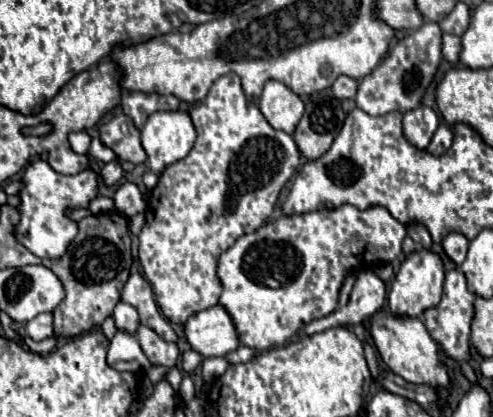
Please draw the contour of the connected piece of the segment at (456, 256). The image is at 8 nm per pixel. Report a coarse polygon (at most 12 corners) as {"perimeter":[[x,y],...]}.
{"perimeter":[[463,234],[443,240],[445,254],[459,266],[469,240]]}

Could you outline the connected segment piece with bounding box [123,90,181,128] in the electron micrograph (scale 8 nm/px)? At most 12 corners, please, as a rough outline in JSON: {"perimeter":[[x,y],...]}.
{"perimeter":[[125,90],[125,114],[137,128],[157,110],[177,110],[175,96]]}

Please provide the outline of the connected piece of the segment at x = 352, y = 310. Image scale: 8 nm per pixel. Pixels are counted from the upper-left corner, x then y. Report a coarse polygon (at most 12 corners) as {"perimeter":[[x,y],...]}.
{"perimeter":[[375,272],[355,276],[349,302],[313,320],[301,334],[361,324],[385,304]]}

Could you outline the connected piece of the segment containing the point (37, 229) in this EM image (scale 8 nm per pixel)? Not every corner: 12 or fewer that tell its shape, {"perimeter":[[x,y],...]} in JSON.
{"perimeter":[[35,158],[21,176],[13,236],[59,258],[77,236],[99,176],[65,176]]}

